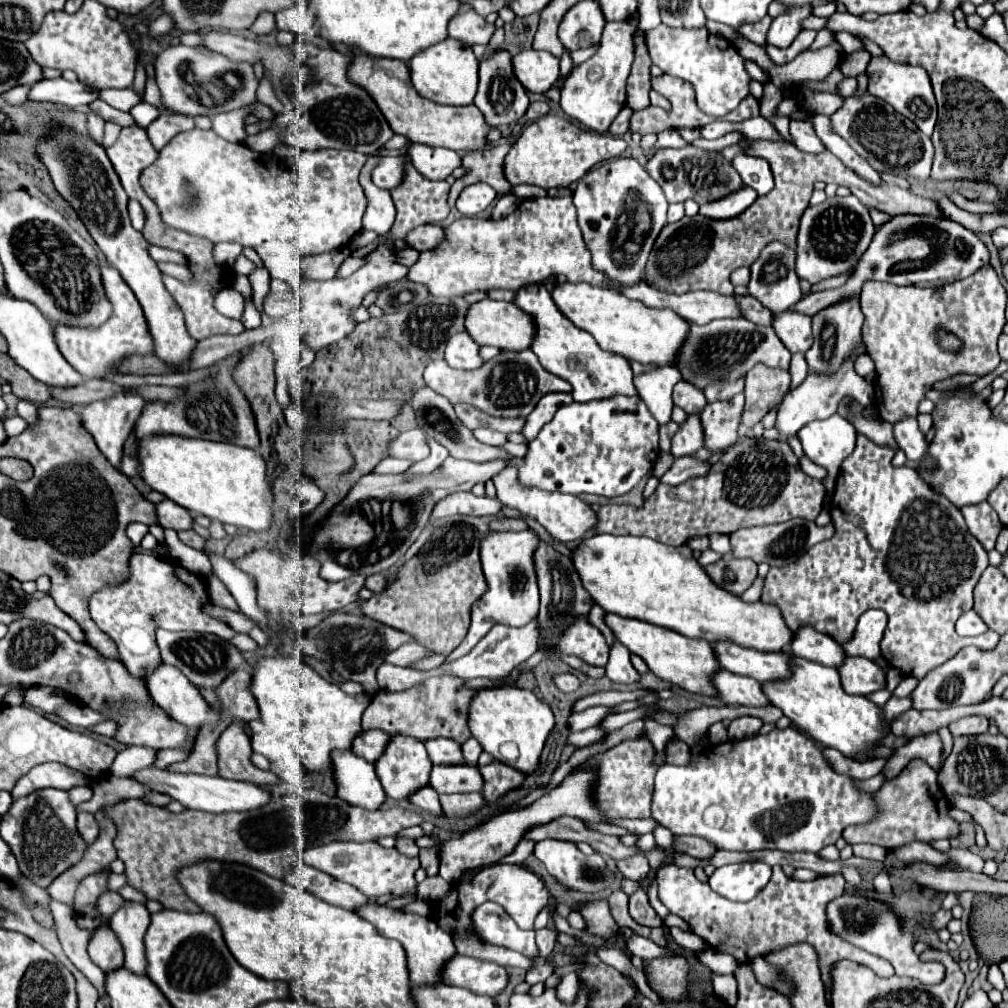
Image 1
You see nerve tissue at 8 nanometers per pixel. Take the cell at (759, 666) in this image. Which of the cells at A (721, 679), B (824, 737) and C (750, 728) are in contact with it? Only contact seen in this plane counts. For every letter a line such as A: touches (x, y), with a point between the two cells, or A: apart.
A: touches (741, 674)
B: touches (783, 678)
C: apart

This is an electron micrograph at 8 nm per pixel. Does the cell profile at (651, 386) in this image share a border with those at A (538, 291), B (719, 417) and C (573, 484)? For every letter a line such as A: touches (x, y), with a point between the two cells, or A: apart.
A: touches (635, 386)
B: apart
C: touches (649, 410)

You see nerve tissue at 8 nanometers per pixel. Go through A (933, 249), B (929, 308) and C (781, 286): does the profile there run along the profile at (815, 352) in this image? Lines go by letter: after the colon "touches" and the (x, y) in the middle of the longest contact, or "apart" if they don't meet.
A: touches (834, 304)
B: touches (863, 321)
C: apart

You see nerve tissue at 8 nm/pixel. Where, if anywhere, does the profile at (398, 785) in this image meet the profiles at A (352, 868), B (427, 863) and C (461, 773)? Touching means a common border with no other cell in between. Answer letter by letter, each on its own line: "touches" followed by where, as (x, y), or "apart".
A: apart
B: apart
C: touches (430, 773)

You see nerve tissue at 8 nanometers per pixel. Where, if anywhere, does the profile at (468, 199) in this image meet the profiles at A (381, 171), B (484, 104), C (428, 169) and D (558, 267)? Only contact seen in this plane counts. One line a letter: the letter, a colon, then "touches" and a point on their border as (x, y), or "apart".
A: apart
B: apart
C: apart
D: touches (468, 216)

